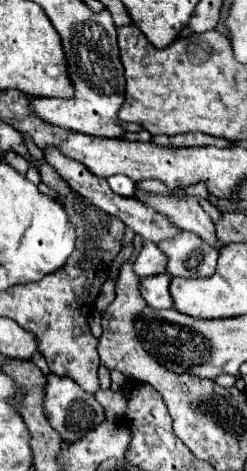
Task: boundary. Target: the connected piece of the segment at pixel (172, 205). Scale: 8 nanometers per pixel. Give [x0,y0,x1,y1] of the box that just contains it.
[138,189,220,249]

